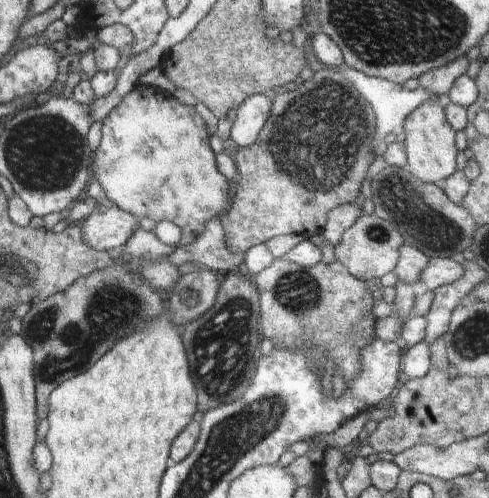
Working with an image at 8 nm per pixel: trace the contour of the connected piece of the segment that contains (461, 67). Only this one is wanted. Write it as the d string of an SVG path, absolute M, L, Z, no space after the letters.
M467 54L442 65L440 68L434 68L418 77L418 87L424 90L430 90L433 97L444 96L454 86L455 79L466 73L468 65L471 63Z

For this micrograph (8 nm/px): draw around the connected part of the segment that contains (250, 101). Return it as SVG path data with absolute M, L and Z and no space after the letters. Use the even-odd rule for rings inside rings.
M264 93L253 94L246 98L238 108L228 142L237 144L238 147L254 144L266 124L271 106L272 102Z

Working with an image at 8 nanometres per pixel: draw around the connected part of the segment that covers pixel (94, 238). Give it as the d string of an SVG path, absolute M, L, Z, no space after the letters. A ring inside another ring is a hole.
M112 206L105 212L96 209L80 224L85 233L86 244L94 250L114 250L124 246L138 228L138 219L119 206Z

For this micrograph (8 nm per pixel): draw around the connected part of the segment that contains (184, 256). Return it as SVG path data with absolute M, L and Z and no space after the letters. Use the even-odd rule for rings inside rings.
M212 218L191 244L176 248L165 258L166 262L175 266L193 262L212 270L227 273L240 269L245 254L232 254L226 248L224 238L224 229L219 218Z

